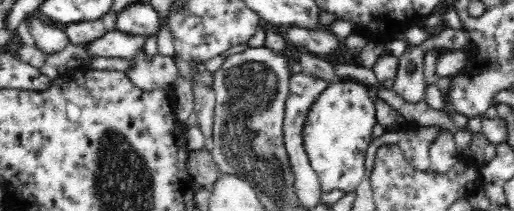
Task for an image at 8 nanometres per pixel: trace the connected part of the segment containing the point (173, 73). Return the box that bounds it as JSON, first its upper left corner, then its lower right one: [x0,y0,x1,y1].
[127,52,178,91]

